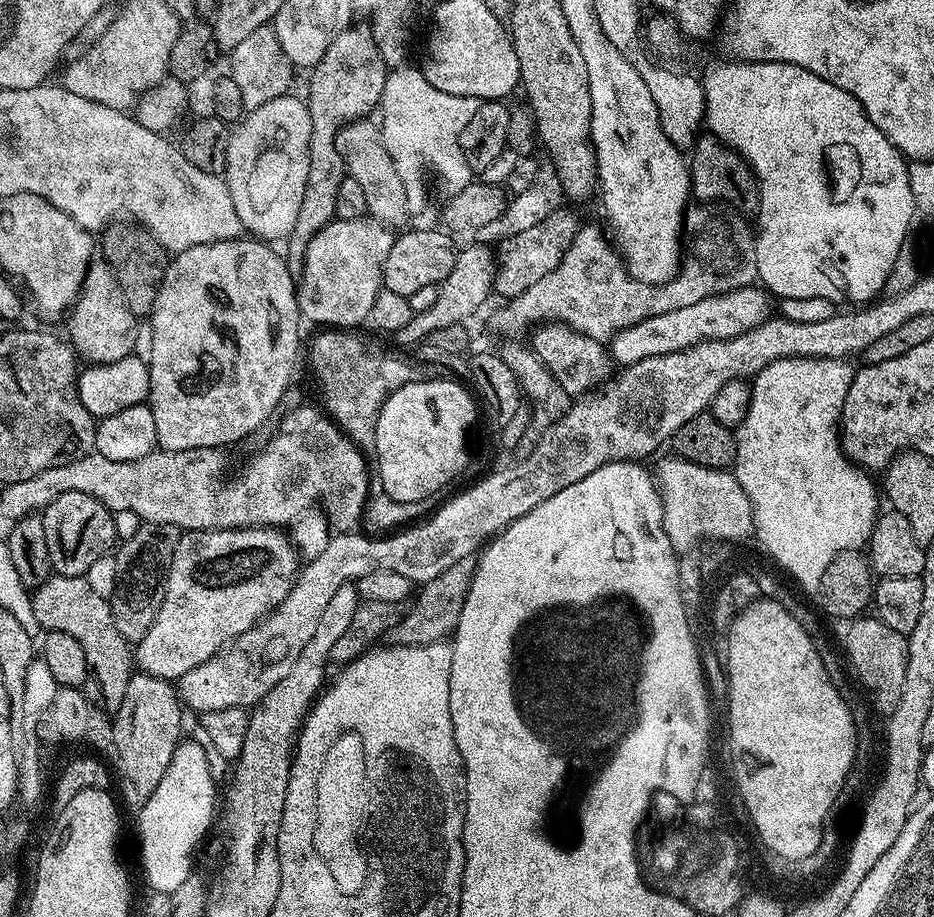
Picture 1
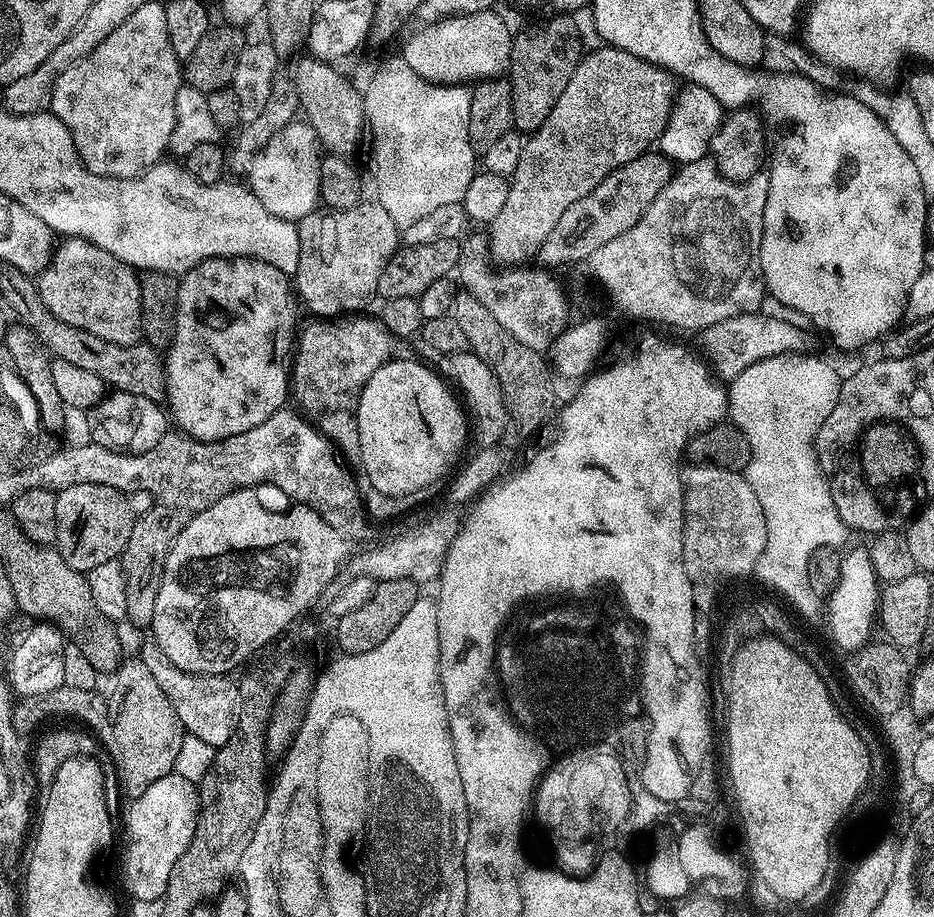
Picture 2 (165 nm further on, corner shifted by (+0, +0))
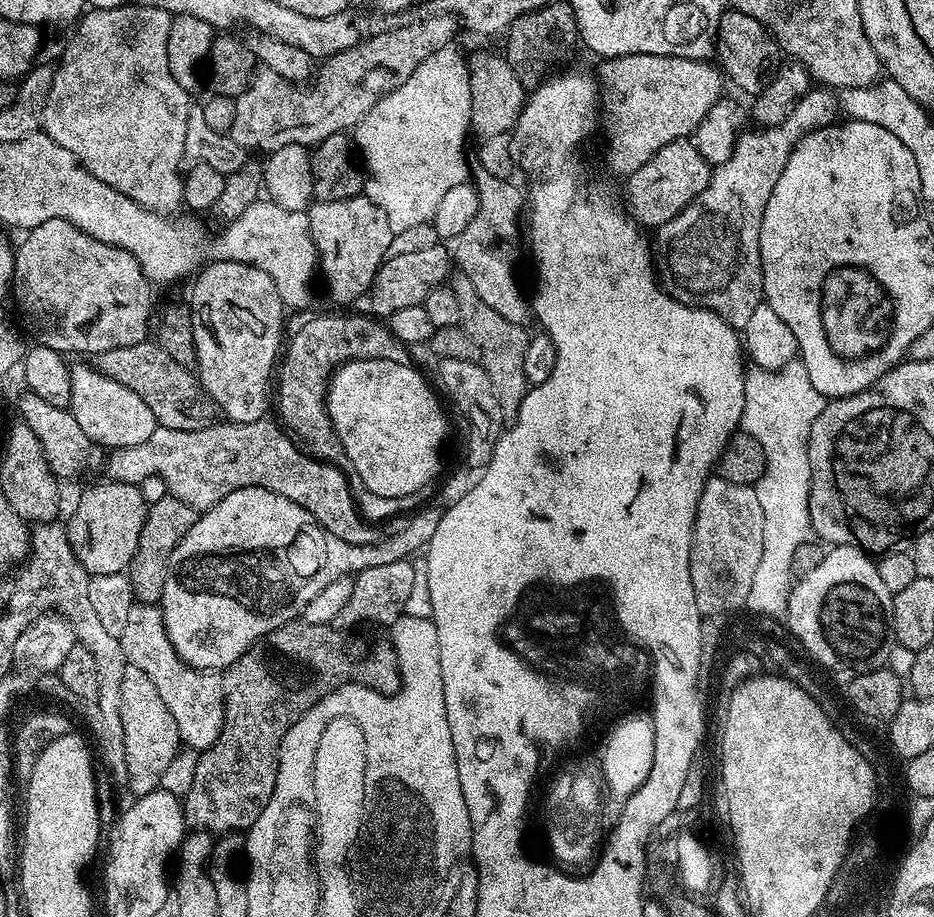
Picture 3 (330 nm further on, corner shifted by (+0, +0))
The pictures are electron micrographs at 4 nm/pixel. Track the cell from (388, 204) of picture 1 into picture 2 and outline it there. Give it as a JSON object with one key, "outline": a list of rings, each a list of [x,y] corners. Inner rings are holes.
{"outline":[[[315,58],[307,59],[297,59],[296,68],[294,67],[303,119],[314,130],[325,153],[351,157],[352,151],[359,146],[360,139],[363,136],[365,139],[366,136],[364,97],[361,89],[356,89],[342,73],[335,72],[331,63]]]}

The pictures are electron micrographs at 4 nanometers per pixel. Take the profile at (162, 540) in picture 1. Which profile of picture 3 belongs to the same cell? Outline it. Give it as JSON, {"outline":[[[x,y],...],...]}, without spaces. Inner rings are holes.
{"outline":[[[165,494],[157,501],[148,504],[148,513],[142,522],[142,532],[138,538],[138,548],[134,550],[132,561],[128,563],[126,575],[132,583],[132,594],[143,604],[156,604],[164,585],[164,566],[176,544],[190,530],[196,521],[197,509],[191,508],[177,496]]]}

